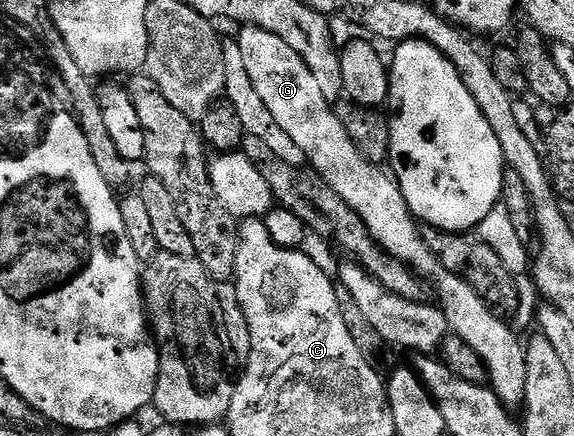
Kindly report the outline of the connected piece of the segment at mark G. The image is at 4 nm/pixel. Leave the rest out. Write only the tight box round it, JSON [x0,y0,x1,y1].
[238,25,526,409]

